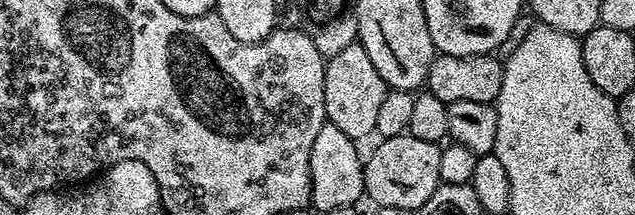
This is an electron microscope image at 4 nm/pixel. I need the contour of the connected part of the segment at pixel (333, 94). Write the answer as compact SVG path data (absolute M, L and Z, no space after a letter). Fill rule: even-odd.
M356 41L345 45L341 53L330 56L326 60L325 69L325 113L327 122L337 125L341 133L345 133L350 139L362 141L366 135L375 135L377 125L377 112L381 101L385 101L388 93L388 85L377 73L373 61L369 61L369 53Z

